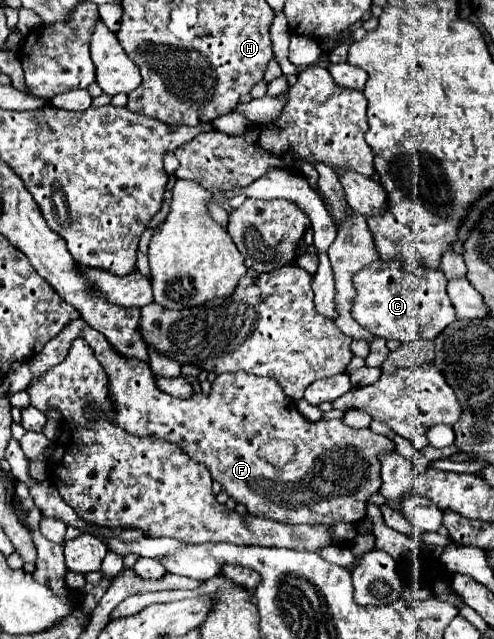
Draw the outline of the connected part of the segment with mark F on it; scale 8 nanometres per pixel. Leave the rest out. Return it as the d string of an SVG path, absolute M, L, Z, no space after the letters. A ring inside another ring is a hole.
M74 319L62 333L58 333L52 341L46 343L46 347L30 361L30 371L34 375L40 375L48 371L50 367L58 365L70 351L70 345L74 339L84 339L92 351L94 357L106 367L108 377L110 377L110 397L114 405L114 423L128 433L134 435L152 435L160 439L168 439L176 445L180 445L194 461L204 463L212 479L222 483L222 489L236 499L238 503L248 507L248 513L264 519L274 519L274 521L284 521L284 523L306 523L306 525L336 525L338 521L342 523L358 523L358 519L366 517L366 501L370 495L374 495L380 489L380 461L378 453L394 449L392 441L386 435L378 435L370 429L352 429L342 423L342 419L328 419L328 421L318 421L318 423L308 423L298 411L296 403L290 401L282 393L282 389L276 385L272 377L260 377L260 375L250 375L244 371L238 373L224 373L218 375L210 383L210 393L194 393L190 399L178 399L162 393L154 385L154 375L148 365L142 365L142 361L134 361L128 357L122 357L114 353L106 337L98 331L94 331L86 321ZM272 439L282 439L294 445L294 459L288 461L286 465L272 465L268 461L262 461L258 457L260 441L272 441Z

